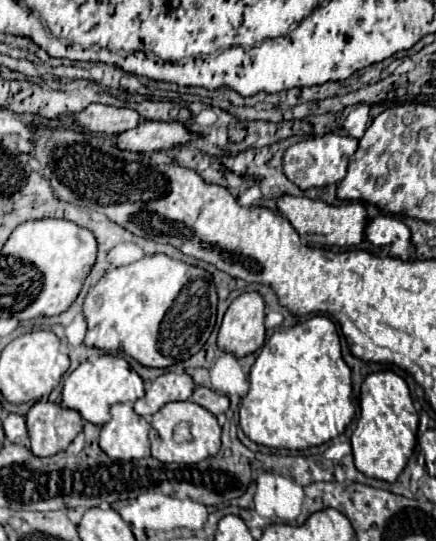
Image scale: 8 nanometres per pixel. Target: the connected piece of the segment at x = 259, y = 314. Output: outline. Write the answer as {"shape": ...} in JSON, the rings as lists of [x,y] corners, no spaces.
{"shape":[[[257,292],[237,296],[225,312],[217,346],[237,358],[253,354],[265,342],[265,302]]]}

